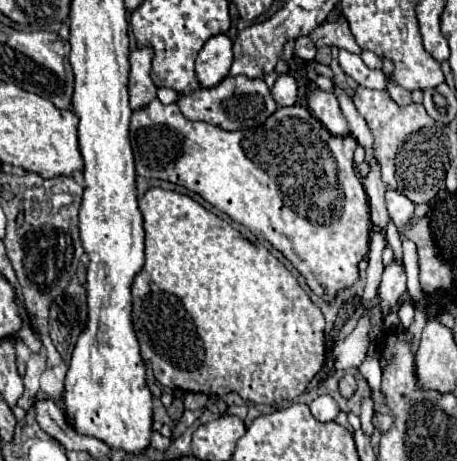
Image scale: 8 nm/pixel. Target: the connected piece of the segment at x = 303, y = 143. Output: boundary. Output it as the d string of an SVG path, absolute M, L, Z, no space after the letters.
M154 98L150 104L138 108L132 112L132 124L130 124L130 142L132 142L132 152L134 152L134 162L136 162L136 170L142 178L160 178L160 180L170 180L174 184L180 184L184 188L188 188L190 192L200 194L206 202L210 202L212 206L216 206L220 212L226 212L232 220L240 222L242 226L246 226L248 230L252 230L252 234L258 234L266 240L270 240L270 244L280 250L308 280L308 286L322 298L332 300L336 296L338 290L342 290L344 286L352 286L358 280L358 262L368 254L366 248L366 236L370 234L370 210L366 208L366 192L362 186L362 180L358 176L358 172L354 170L354 150L356 150L356 140L352 136L344 136L344 138L336 138L332 136L318 118L310 116L310 112L304 106L288 106L288 108L278 108L262 126L258 126L258 130L238 130L238 132L226 132L218 126L210 126L206 122L190 122L182 116L178 104L168 104L164 106L158 98Z

